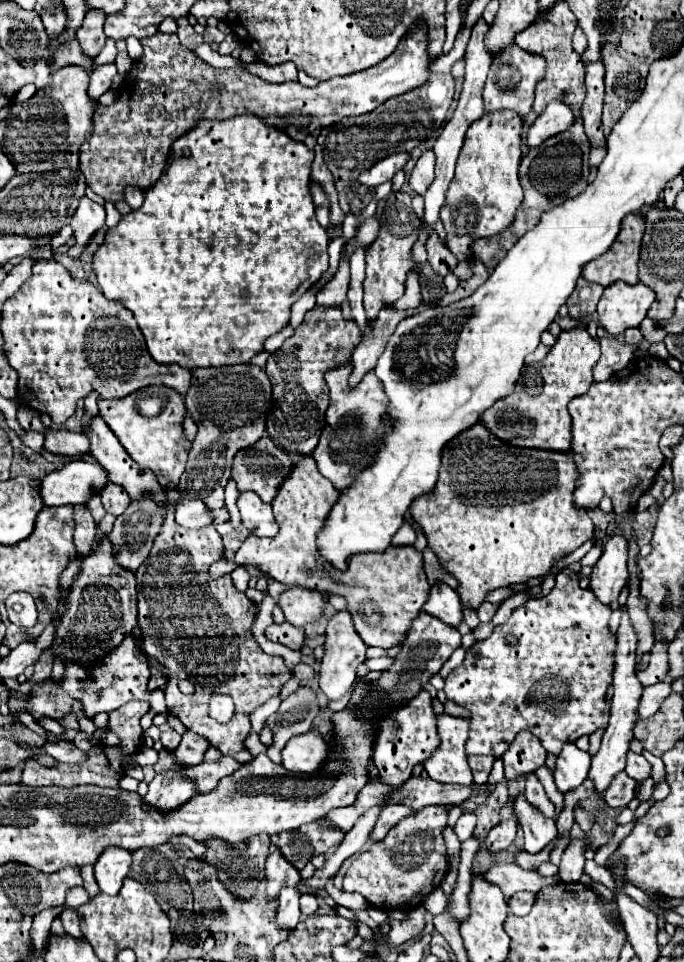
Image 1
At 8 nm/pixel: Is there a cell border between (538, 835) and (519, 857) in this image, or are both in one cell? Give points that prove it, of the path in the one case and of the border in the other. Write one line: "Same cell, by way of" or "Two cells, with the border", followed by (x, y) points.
Two cells, with the border (524, 849), (531, 853), (538, 853), (540, 852), (540, 850), (542, 850), (542, 848), (545, 848), (552, 840), (554, 840), (554, 838), (559, 834)

